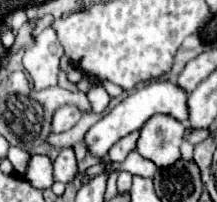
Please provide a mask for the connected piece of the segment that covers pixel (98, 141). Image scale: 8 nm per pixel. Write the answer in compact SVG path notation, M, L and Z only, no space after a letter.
M152 81L146 87L136 89L126 99L122 99L106 117L102 117L98 123L94 123L90 127L90 131L84 135L84 143L86 143L88 153L92 157L104 157L108 153L108 149L118 139L122 139L124 135L128 135L132 131L138 131L146 123L146 119L150 119L156 113L166 113L166 115L176 117L178 121L186 121L188 119L186 93L180 87L176 87L174 83L170 83L170 81Z

